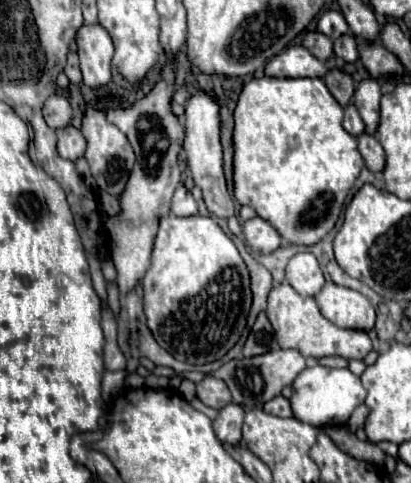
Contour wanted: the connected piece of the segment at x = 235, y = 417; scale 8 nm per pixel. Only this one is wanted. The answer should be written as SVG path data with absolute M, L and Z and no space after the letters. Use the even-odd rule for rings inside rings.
M227 404L225 408L219 410L219 416L213 422L215 434L221 442L229 442L229 444L239 444L241 442L241 428L243 428L243 420L245 420L245 410L241 404Z

